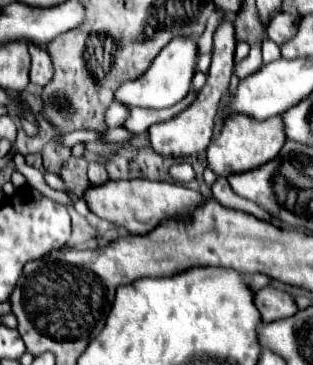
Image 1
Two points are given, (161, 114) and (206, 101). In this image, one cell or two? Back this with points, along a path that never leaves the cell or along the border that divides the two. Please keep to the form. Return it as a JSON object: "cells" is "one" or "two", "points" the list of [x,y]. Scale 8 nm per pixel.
{"cells":"two","points":[[147,133],[152,125],[168,121],[168,119],[172,119],[172,117],[179,115],[184,109],[187,109],[194,102],[199,92]]}

